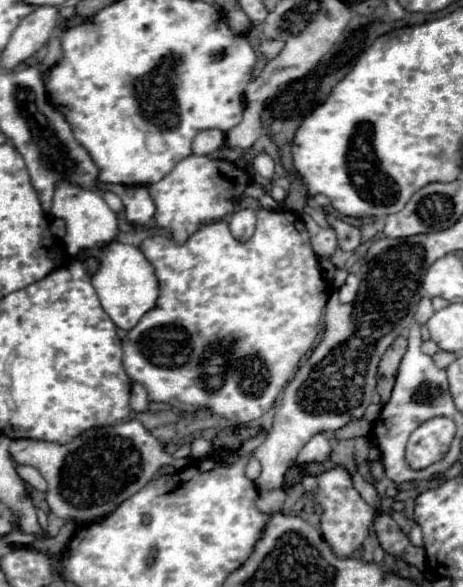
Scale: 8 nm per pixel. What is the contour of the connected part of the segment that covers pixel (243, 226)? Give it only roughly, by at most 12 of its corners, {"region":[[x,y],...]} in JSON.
{"region":[[237,210],[231,216],[235,240],[249,240],[255,232],[255,210]]}

